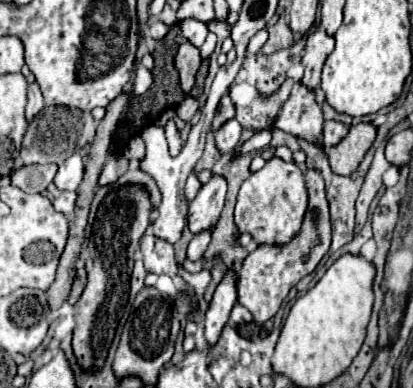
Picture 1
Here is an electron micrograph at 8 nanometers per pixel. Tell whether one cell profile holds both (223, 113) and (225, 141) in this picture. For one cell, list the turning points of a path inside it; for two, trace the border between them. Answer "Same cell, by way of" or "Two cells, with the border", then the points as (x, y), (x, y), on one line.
Two cells, with the border (215, 132), (218, 129), (220, 129), (220, 127), (222, 127), (222, 125), (224, 125), (226, 121), (229, 121), (230, 119), (234, 118)

